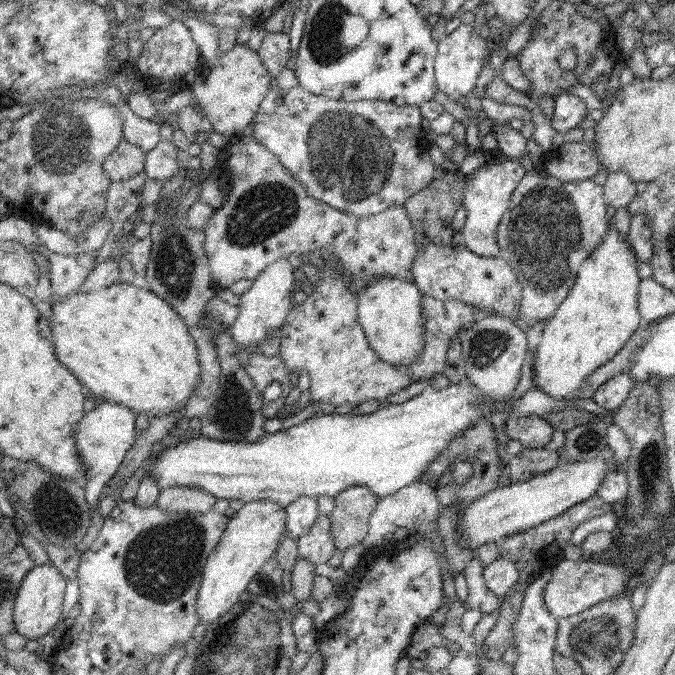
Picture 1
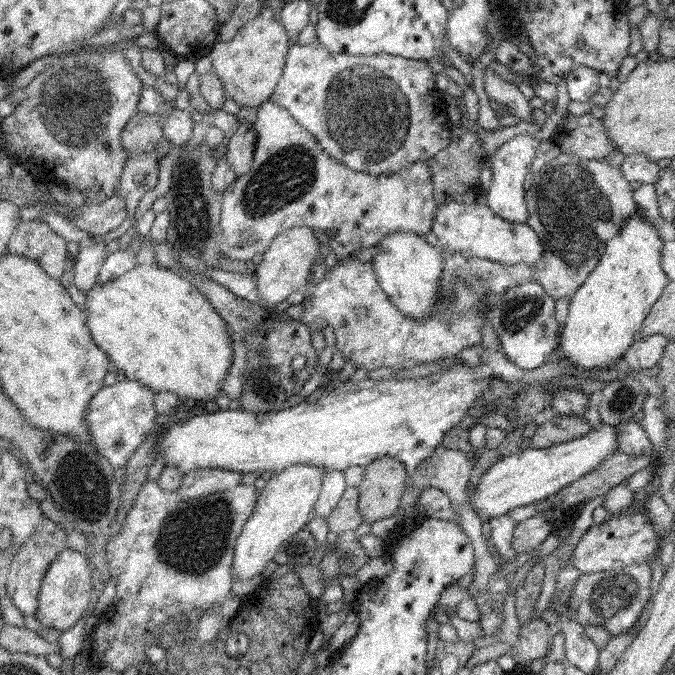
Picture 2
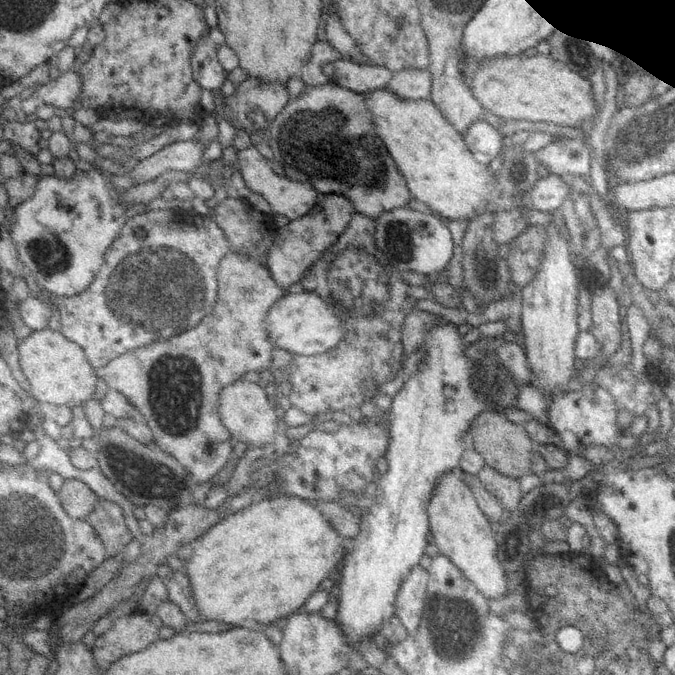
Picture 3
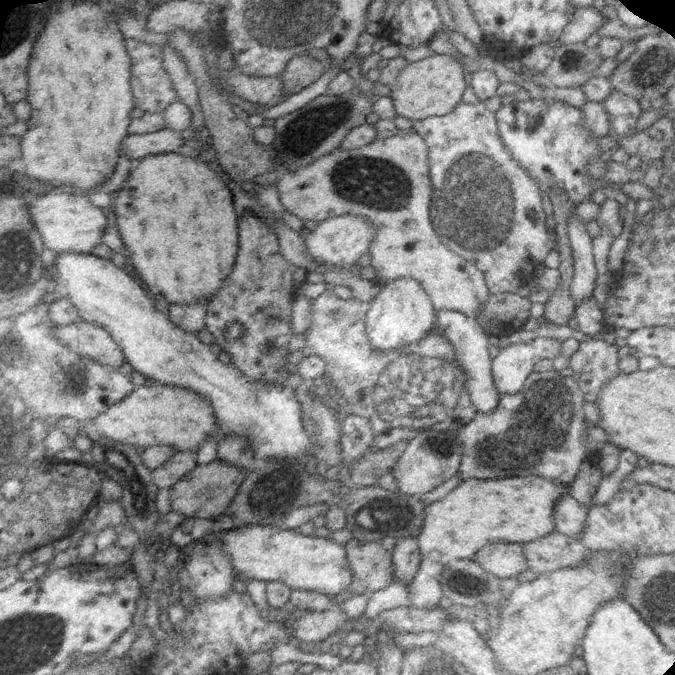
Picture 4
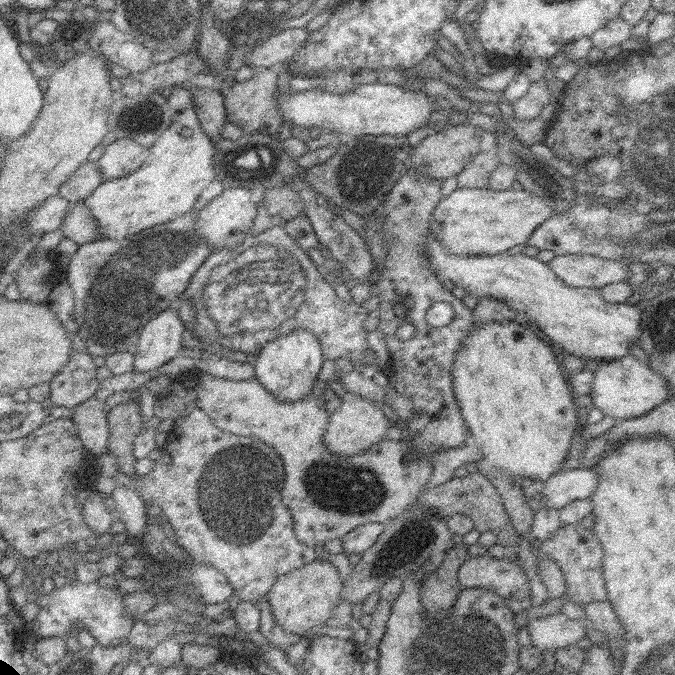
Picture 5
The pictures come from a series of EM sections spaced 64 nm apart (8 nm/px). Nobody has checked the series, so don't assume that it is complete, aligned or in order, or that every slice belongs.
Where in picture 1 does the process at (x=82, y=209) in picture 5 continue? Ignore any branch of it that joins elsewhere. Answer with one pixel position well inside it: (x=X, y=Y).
(x=654, y=302)

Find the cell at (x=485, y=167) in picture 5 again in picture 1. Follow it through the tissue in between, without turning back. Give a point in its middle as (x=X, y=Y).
(x=319, y=546)

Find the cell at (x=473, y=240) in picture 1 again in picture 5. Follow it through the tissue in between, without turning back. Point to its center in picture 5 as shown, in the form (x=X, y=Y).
(x=158, y=339)

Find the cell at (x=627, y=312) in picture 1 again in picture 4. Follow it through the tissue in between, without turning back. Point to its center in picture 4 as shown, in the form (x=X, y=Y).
(x=476, y=512)

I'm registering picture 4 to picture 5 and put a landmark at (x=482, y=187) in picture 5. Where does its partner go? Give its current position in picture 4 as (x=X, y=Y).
(x=168, y=454)

